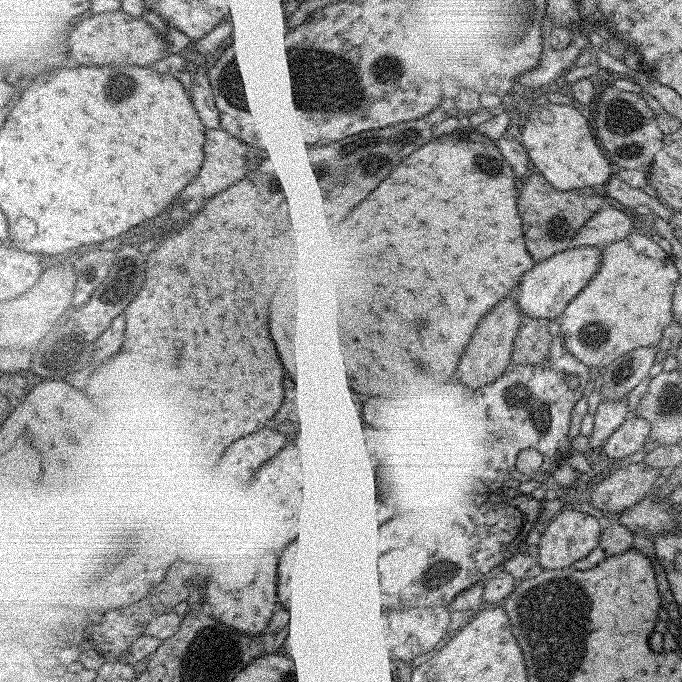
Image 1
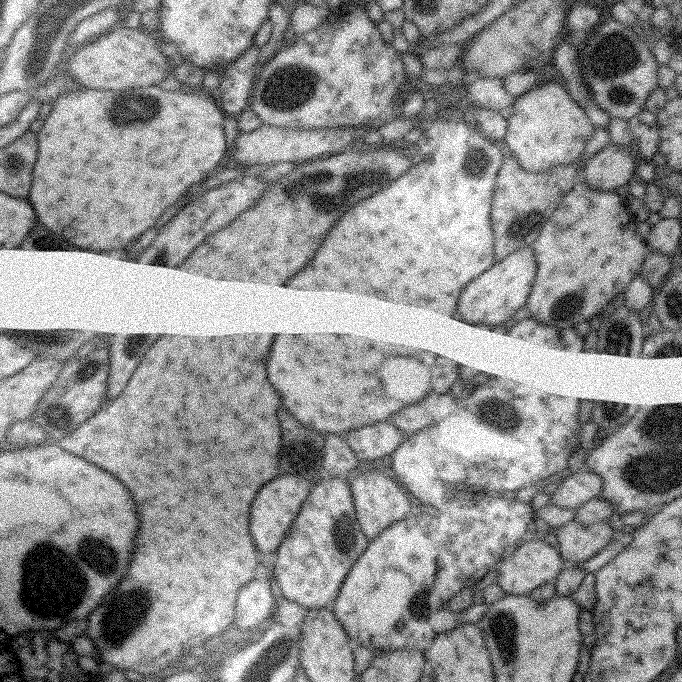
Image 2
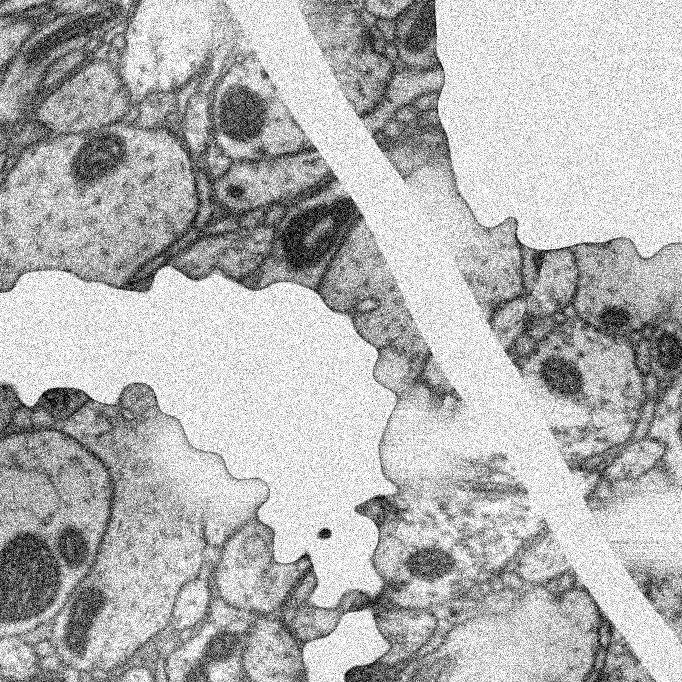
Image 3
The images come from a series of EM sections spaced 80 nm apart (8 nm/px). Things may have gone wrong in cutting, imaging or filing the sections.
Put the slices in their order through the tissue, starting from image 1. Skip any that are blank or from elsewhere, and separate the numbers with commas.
1, 2, 3

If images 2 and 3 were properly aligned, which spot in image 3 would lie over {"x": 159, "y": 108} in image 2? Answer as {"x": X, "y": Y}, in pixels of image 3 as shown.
{"x": 127, "y": 146}

